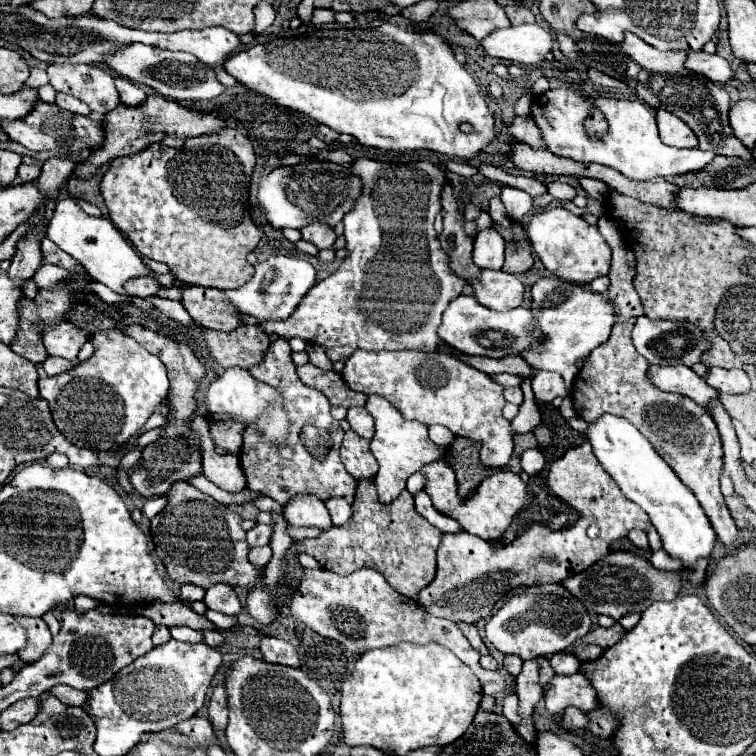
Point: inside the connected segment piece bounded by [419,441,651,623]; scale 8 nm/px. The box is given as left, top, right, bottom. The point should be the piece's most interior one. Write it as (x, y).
(472, 575)

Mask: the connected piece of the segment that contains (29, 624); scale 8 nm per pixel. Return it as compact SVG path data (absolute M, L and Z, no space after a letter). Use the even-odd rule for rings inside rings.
M17 615L17 621L27 631L27 645L23 649L19 649L19 659L25 661L25 663L33 663L51 645L51 631L49 631L49 627L45 625L45 621L41 617Z

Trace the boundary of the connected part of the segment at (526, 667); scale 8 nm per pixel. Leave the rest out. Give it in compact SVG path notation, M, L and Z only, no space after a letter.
M535 659L523 663L523 671L515 681L515 691L519 697L519 717L521 717L521 723L515 729L525 741L533 743L537 737L537 731L533 725L533 709L535 709L535 703L543 697L543 687L539 681L539 665Z

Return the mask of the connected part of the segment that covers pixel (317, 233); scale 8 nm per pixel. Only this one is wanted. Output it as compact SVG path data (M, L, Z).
M319 221L317 223L309 223L307 227L301 229L301 233L303 233L305 241L311 241L319 249L335 249L333 245L335 245L337 235L335 235L333 227L327 225L327 223L319 223Z

